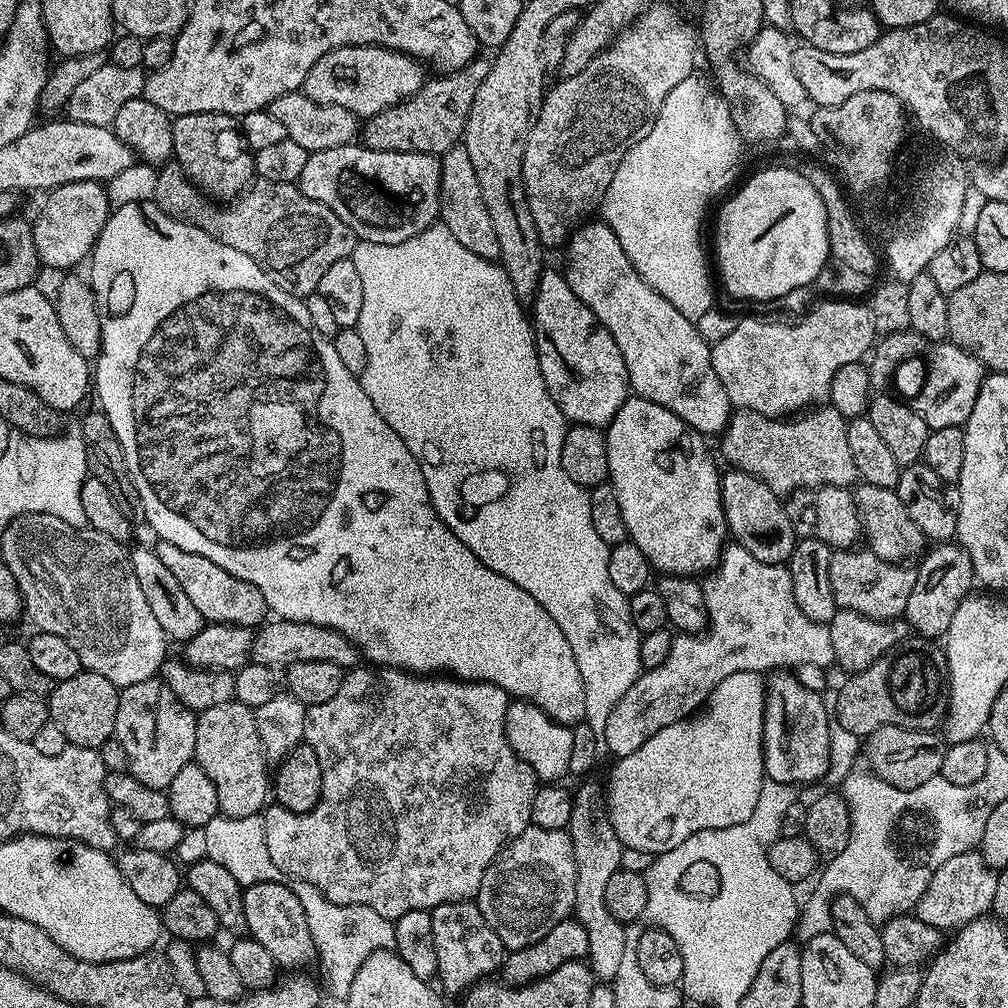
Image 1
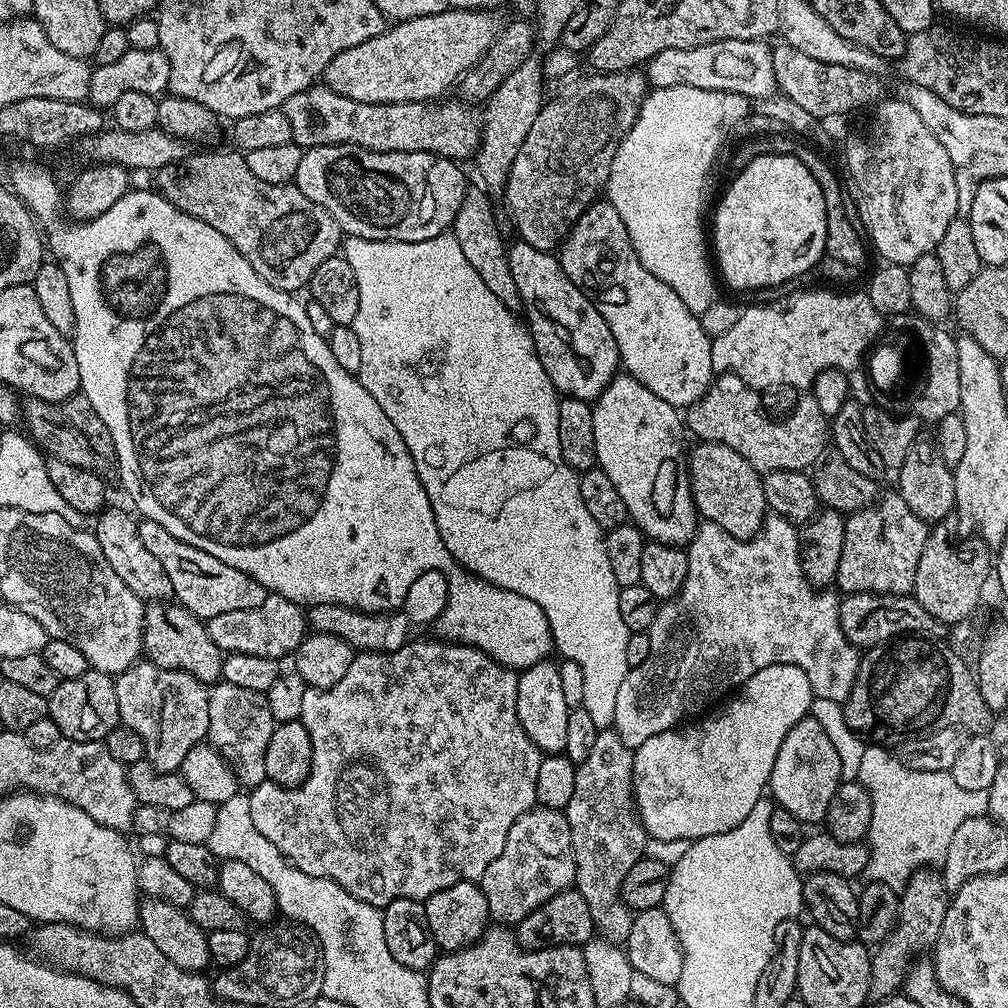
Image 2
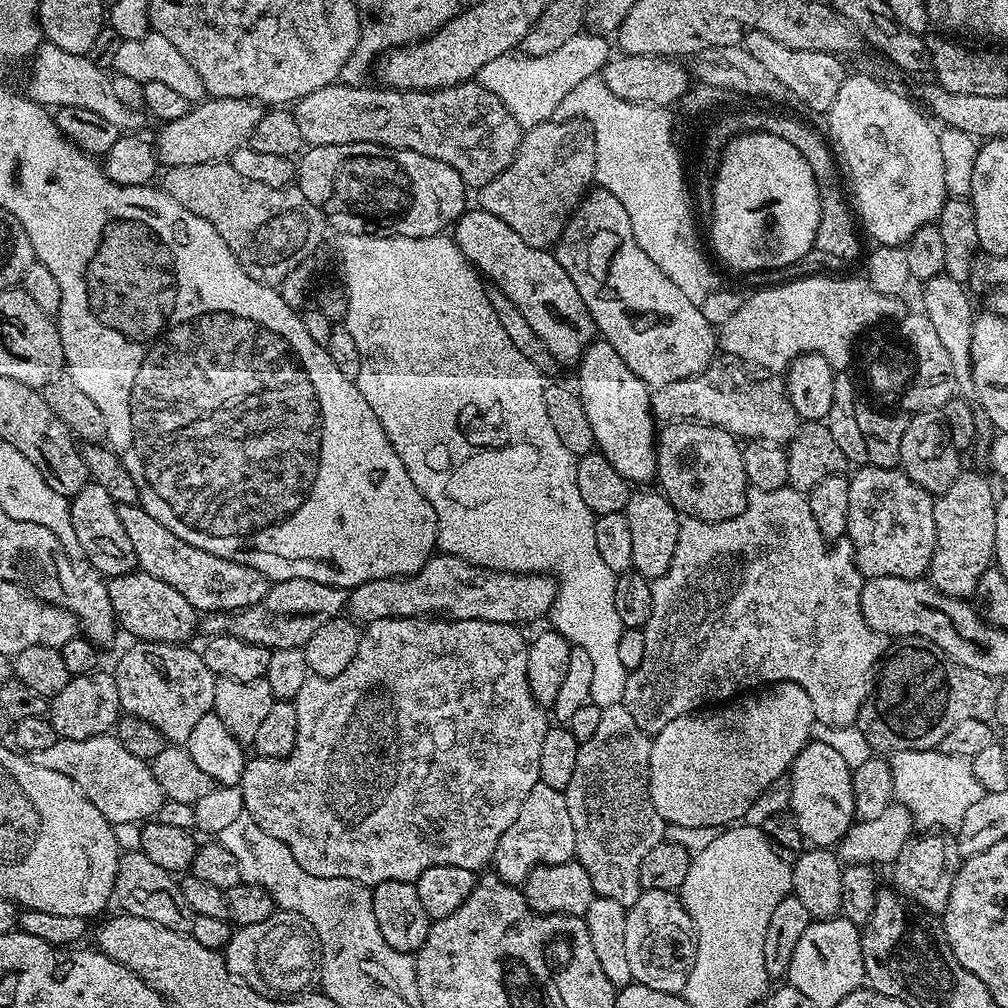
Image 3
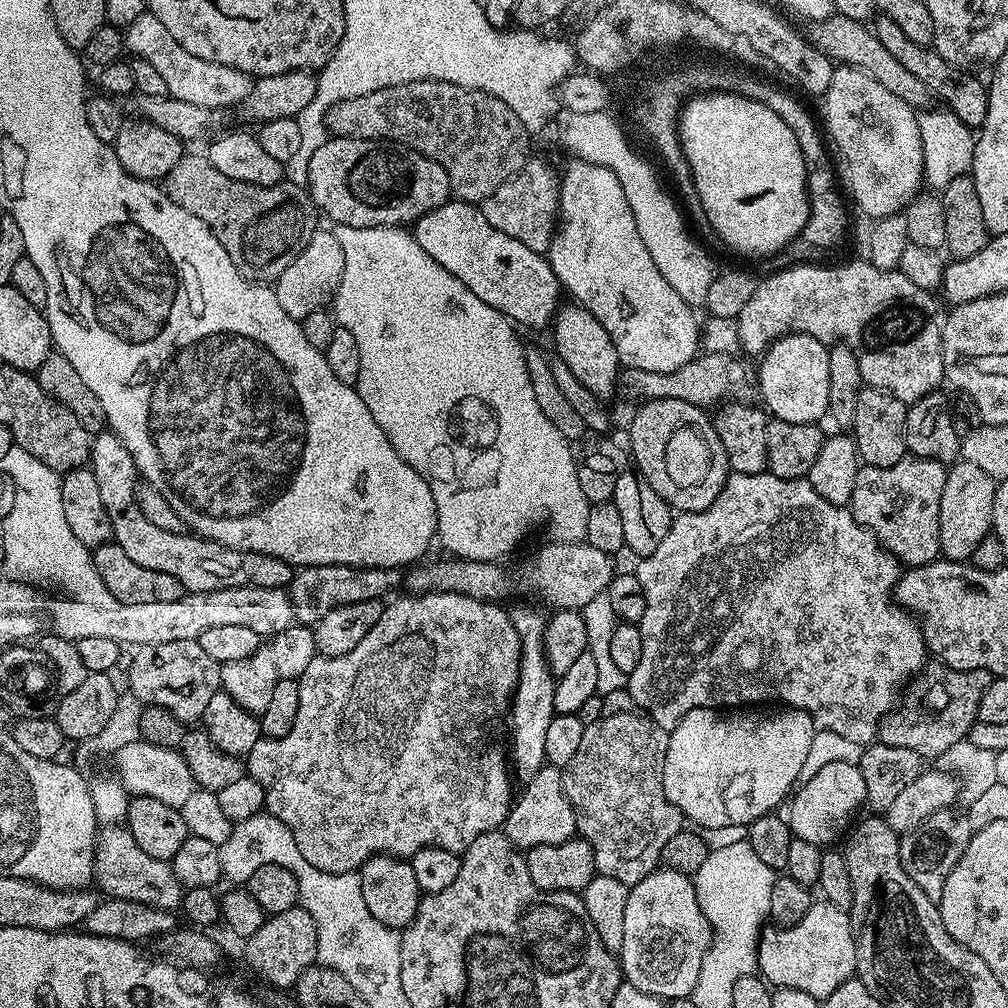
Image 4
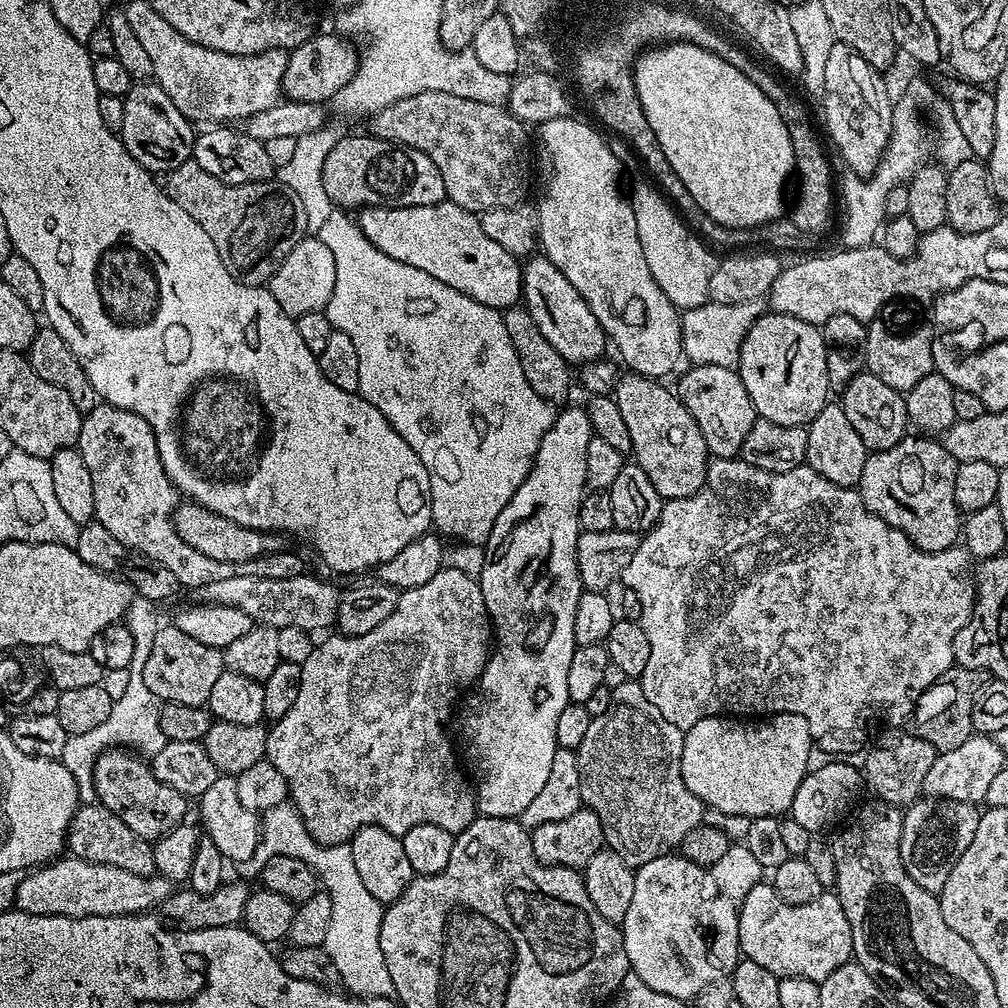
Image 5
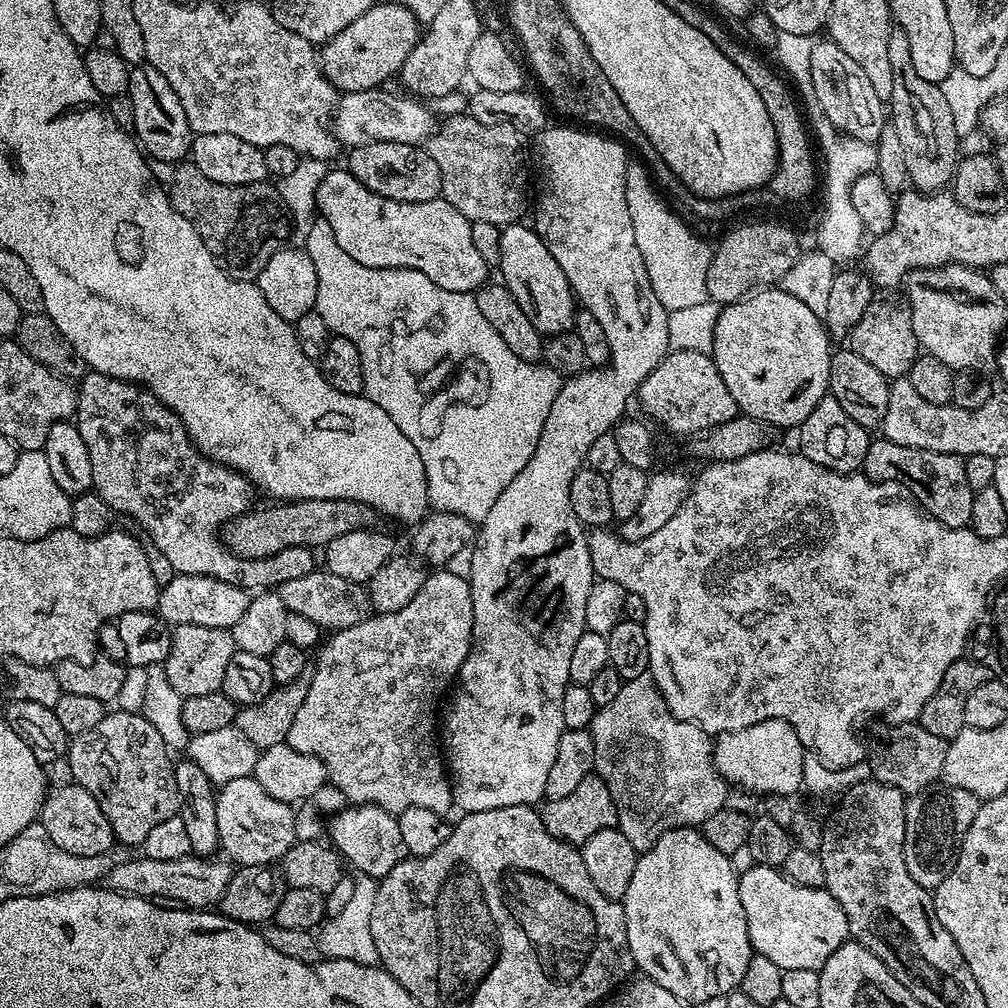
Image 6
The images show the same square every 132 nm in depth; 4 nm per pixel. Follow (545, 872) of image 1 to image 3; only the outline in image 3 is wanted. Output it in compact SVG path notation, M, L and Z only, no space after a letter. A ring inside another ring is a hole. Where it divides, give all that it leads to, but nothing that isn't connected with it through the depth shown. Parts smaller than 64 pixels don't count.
M538 783L534 790L530 790L530 794L526 794L526 802L522 802L522 810L518 810L518 818L514 818L510 830L502 834L492 855L491 867L495 875L502 877L508 884L520 886L541 864L561 864L575 855L574 826L570 823L570 810L566 810L563 791Z

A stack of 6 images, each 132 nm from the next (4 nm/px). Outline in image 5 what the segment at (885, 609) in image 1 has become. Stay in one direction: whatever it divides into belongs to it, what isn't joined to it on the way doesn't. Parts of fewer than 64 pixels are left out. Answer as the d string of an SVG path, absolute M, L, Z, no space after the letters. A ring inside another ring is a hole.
M908 434L890 450L869 454L866 466L862 466L858 491L868 512L878 514L894 530L902 530L914 546L941 552L953 547L962 536L962 513L954 498L957 474L958 461L939 439Z

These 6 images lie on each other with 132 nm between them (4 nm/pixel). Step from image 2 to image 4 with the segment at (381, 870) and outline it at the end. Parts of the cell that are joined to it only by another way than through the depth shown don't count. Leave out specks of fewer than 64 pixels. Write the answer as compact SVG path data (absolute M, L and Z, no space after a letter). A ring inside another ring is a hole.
M457 592L404 594L401 600L396 600L393 604L391 602L385 603L382 618L378 618L378 622L374 622L374 626L370 626L370 634L366 634L366 638L362 638L362 642L358 642L358 646L354 646L354 650L350 650L350 654L342 654L341 656L322 656L317 654L310 662L310 666L306 666L306 670L298 678L300 681L298 714L294 718L294 726L290 726L290 730L281 740L261 738L258 742L254 742L254 750L250 750L246 757L246 772L247 775L253 776L262 786L264 807L267 815L278 818L278 822L282 822L288 827L290 834L294 834L294 842L298 842L298 850L302 850L302 855L305 856L306 862L310 862L310 866L314 866L323 872L355 872L372 856L411 858L419 848L441 848L442 850L463 854L470 846L470 842L474 842L474 838L478 838L487 832L497 831L503 825L505 818L508 817L508 810L514 803L514 791L512 792L514 776L510 771L510 760L506 755L505 745L503 748L496 739L500 736L500 727L503 724L505 727L505 717L509 715L512 706L512 695L516 692L516 683L520 681L520 639L518 638L518 630L514 630L511 611L507 607L504 609L504 606L500 602L479 600Z

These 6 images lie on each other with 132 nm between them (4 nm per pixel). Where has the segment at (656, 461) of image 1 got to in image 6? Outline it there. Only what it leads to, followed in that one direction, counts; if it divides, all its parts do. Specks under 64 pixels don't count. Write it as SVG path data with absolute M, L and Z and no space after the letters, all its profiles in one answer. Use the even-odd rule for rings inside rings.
M527 223L509 224L500 233L500 270L503 284L518 298L518 306L534 322L545 337L557 336L559 332L573 331L578 311L578 299L573 292L562 266L554 262L554 254L546 248L546 242Z

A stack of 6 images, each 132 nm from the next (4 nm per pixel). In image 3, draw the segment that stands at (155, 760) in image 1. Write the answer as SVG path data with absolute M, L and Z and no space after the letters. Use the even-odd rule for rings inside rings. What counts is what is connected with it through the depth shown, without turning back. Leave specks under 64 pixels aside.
M132 642L114 667L118 702L129 716L150 722L172 746L187 745L190 733L204 715L214 709L217 677L203 655L184 644Z

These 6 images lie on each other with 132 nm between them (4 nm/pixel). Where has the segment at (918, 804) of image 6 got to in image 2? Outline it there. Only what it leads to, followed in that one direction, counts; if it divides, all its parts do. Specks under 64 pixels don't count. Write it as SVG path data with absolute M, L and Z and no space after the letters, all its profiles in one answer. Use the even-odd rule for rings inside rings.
M931 867L920 869L903 885L898 896L896 925L892 927L892 933L881 944L875 945L871 953L868 994L873 1001L879 1002L888 996L895 996L903 989L904 979L914 961L923 957L927 948L929 951L935 945L946 918L949 899L950 889L944 884L943 875Z

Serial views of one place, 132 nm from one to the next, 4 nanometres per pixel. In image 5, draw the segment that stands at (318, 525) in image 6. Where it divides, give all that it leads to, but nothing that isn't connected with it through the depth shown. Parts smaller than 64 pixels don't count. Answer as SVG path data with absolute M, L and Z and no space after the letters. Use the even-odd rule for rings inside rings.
M181 502L171 513L178 534L198 554L206 554L206 558L214 558L214 562L240 565L247 560L256 560L260 556L273 556L289 547L287 535L278 532L263 532L246 526L238 526L238 522L230 522L230 518L222 518L222 514L214 514L214 510L206 510L206 506L195 502Z

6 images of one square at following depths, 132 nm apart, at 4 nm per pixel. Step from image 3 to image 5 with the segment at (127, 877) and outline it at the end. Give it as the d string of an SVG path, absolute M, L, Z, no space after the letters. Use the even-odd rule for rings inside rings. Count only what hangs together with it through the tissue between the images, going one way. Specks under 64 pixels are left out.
M99 802L81 803L68 827L68 839L66 848L73 856L80 856L86 862L102 862L122 866L122 870L134 870L134 874L151 876L156 872L154 866L153 845L143 840L118 814L114 814L109 808L105 808Z

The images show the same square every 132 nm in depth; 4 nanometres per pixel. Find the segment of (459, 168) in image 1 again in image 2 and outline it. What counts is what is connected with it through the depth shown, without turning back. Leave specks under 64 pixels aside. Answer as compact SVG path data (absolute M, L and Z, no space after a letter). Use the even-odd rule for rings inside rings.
M484 190L480 192L465 191L462 206L458 206L458 214L454 218L450 229L452 235L458 238L458 246L462 246L462 254L466 254L466 262L478 270L478 278L486 282L486 290L498 298L510 311L519 313L521 311L520 295L518 286L510 274L506 240L500 237L500 228L496 225L496 212L492 209L489 193Z

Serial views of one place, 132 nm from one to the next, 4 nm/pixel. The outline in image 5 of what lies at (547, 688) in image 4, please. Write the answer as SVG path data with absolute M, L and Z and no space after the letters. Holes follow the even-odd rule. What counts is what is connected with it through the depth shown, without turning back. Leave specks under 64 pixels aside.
M560 412L555 413L550 430L542 438L538 446L538 454L534 458L532 468L528 471L528 476L514 490L514 498L502 506L502 514L494 522L494 530L490 530L488 543L483 545L484 565L478 577L480 589L482 590L482 602L486 602L488 619L492 621L492 631L494 633L494 651L489 655L486 666L480 675L478 686L473 687L467 693L463 701L460 712L460 740L468 744L462 748L462 756L468 759L467 767L470 769L471 779L474 781L474 791L476 794L476 811L482 816L511 816L519 818L522 810L534 802L534 797L542 791L542 785L546 783L546 778L550 775L550 766L554 763L554 754L558 747L556 743L556 727L558 726L558 714L568 705L568 691L566 690L566 673L570 670L570 658L574 658L574 650L578 647L574 638L574 610L578 608L578 598L582 591L580 575L578 574L578 562L576 561L576 546L581 534L580 527L580 504L585 498L588 488L586 478L586 446L590 446L593 437L586 434L586 416L580 412Z

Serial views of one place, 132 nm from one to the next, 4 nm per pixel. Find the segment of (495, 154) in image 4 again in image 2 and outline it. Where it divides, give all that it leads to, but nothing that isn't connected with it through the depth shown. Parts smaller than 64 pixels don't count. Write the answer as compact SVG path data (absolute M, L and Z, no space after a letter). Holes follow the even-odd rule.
M313 86L286 98L282 105L287 120L290 121L290 130L292 131L292 143L297 144L299 148L317 148L318 146L334 146L335 144L353 144L359 148L365 148L371 152L429 152L435 156L445 156L447 160L464 162L464 159L475 157L478 146L480 145L480 126L482 123L482 112L479 107L465 102L463 99L456 100L441 99L439 102L398 102L397 104L371 104L370 102L354 102L354 98L342 98L342 94L334 94L327 86Z

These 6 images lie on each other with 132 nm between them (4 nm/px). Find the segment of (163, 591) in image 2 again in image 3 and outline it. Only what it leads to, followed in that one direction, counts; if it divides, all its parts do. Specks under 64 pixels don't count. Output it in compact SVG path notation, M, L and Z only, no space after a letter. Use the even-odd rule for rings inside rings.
M89 482L82 490L78 490L76 496L71 497L68 509L74 522L74 534L78 534L79 551L84 552L83 559L93 568L97 568L101 576L121 576L137 567L134 546L122 526L119 507L116 501L110 498L106 486Z

